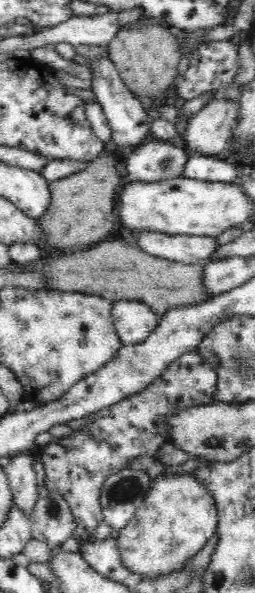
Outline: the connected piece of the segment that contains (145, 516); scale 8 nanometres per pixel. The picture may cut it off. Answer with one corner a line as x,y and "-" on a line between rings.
191,472
158,473
136,514
128,525
116,532
116,546
128,571
154,577
179,572
196,556
210,537
217,532
216,501
208,487

